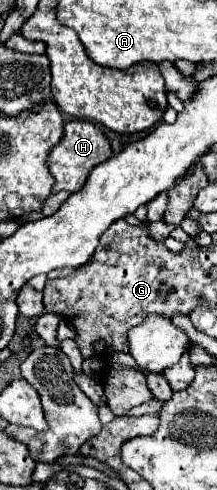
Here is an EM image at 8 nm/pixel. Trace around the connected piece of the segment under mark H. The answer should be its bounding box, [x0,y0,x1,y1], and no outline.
[49,120,111,192]

